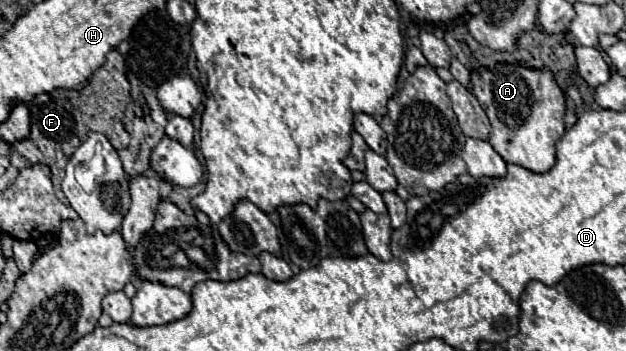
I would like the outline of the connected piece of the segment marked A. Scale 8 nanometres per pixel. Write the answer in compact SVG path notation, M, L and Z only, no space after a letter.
M497 63L495 67L487 69L481 67L471 73L471 93L479 99L483 111L487 113L491 121L491 139L489 143L493 149L507 161L517 163L525 169L531 169L535 173L545 173L555 165L555 141L565 133L565 111L567 111L567 97L563 89L559 87L553 71L549 69L535 69L529 65L509 65L509 63Z

